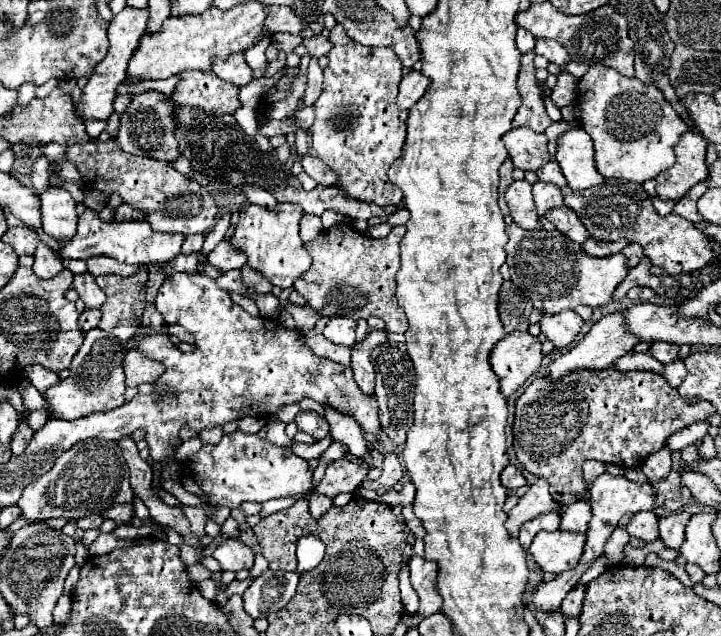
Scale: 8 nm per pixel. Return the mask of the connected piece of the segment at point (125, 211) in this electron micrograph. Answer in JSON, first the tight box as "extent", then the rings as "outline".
{"extent":[115,203,141,221],"outline":[[[123,203],[123,205],[117,209],[115,219],[117,219],[117,221],[125,221],[125,219],[141,219],[141,211],[137,211],[135,207]]]}

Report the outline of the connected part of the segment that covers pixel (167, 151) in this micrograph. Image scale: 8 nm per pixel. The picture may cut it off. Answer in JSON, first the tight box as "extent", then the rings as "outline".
{"extent":[117,91,179,161],"outline":[[[145,91],[135,95],[131,105],[127,107],[127,113],[121,117],[117,143],[121,145],[123,151],[133,155],[145,155],[159,161],[173,161],[175,157],[179,157],[179,149],[175,145],[175,135],[173,135],[175,129],[175,121],[171,117],[173,111],[175,109],[171,101],[159,91]]]}

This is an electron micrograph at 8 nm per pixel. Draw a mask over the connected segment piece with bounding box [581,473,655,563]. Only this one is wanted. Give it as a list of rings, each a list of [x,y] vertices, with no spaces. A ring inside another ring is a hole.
[[[609,473],[599,475],[593,485],[591,485],[591,497],[589,497],[591,509],[593,509],[593,517],[589,521],[589,529],[587,529],[587,543],[585,543],[585,553],[581,557],[581,563],[593,563],[597,557],[603,555],[603,545],[607,541],[607,537],[611,535],[611,531],[617,527],[617,521],[625,515],[625,513],[639,513],[639,511],[653,511],[655,509],[655,489],[651,487],[651,483],[633,483],[627,481],[625,477],[613,477]]]

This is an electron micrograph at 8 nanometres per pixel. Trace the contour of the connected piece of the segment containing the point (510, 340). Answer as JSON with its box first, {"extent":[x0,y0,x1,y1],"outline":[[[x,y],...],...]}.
{"extent":[491,331,541,397],"outline":[[[527,331],[509,333],[493,347],[491,367],[499,377],[501,393],[509,397],[541,367],[541,341]]]}

